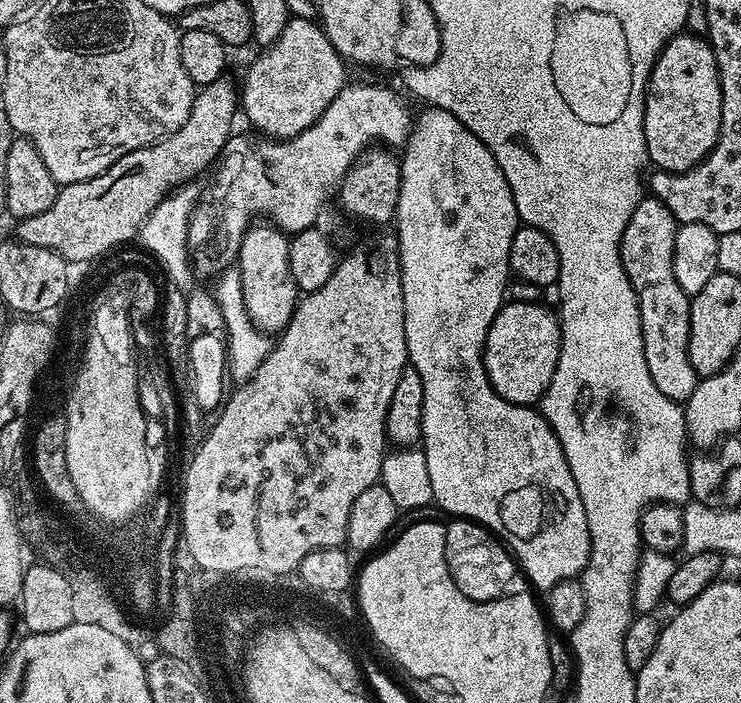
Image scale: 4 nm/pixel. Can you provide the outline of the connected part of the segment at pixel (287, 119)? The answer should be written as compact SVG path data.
M289 19L288 25L282 30L274 43L267 45L264 52L248 68L242 84L242 112L248 115L248 120L253 124L257 133L274 140L288 140L291 136L302 134L334 102L346 83L344 68L346 62L334 50L330 38L326 38L323 27L315 19Z

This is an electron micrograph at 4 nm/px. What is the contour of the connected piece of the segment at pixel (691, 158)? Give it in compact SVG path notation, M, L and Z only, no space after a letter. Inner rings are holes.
M700 34L673 36L660 51L644 90L644 133L648 159L659 171L688 172L712 153L720 137L722 90L712 45Z

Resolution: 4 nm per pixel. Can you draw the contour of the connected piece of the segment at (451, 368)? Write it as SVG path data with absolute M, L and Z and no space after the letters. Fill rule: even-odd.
M431 106L423 109L425 112L415 117L412 132L408 135L407 144L402 148L400 173L402 174L402 190L398 194L398 210L394 221L396 245L400 248L400 277L402 278L402 294L404 295L404 329L406 330L406 346L408 347L408 362L411 368L418 372L422 380L421 434L422 451L426 458L426 470L430 470L430 486L432 499L437 509L445 508L453 517L473 520L484 525L489 532L495 534L510 549L521 573L528 575L533 589L547 590L558 582L571 580L583 573L588 564L590 554L590 534L586 526L586 510L582 506L582 498L578 494L578 486L574 482L574 474L570 474L570 466L564 457L562 446L554 434L554 430L546 422L546 418L535 407L527 404L515 404L502 398L492 388L484 369L484 343L488 327L500 312L506 300L506 289L510 283L508 255L510 242L517 228L521 227L520 215L514 206L514 198L510 194L510 186L498 166L494 162L494 154L483 142L476 137L454 114L441 108Z

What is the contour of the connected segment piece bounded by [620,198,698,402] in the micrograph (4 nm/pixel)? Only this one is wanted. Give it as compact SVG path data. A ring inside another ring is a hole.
M655 198L641 200L639 206L634 210L634 214L630 214L630 222L622 234L620 257L622 266L634 286L638 298L640 321L642 322L642 342L646 354L646 366L650 366L650 378L654 378L654 386L658 386L658 390L662 390L662 394L666 394L666 398L677 402L686 402L690 398L690 394L694 394L698 377L688 353L692 301L686 294L686 290L682 290L682 286L678 286L678 278L674 278L674 238L677 227L678 222L673 218L672 211L661 200Z

